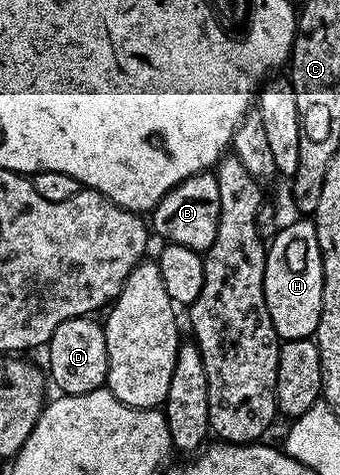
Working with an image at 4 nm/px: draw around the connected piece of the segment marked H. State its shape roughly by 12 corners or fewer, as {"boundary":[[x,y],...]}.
{"boundary":[[310,218],[280,226],[263,288],[283,341],[312,338],[323,254]]}

